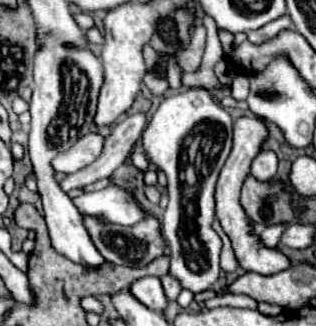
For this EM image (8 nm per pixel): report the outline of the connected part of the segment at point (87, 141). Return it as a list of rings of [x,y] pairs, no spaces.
[[[90,133],[86,137],[80,137],[68,151],[60,153],[52,161],[52,167],[58,173],[76,173],[98,159],[98,155],[102,153],[102,143],[104,137],[100,133]]]

